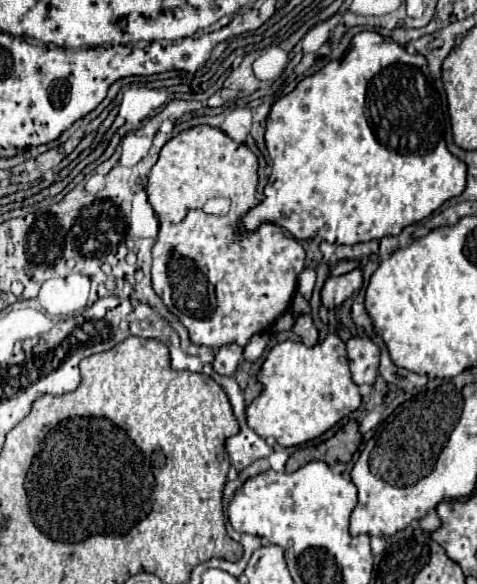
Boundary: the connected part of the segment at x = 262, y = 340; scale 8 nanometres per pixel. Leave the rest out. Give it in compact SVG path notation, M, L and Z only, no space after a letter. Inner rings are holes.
M255 334L251 338L251 342L245 346L245 360L249 360L249 362L259 360L267 344L269 344L269 334Z

